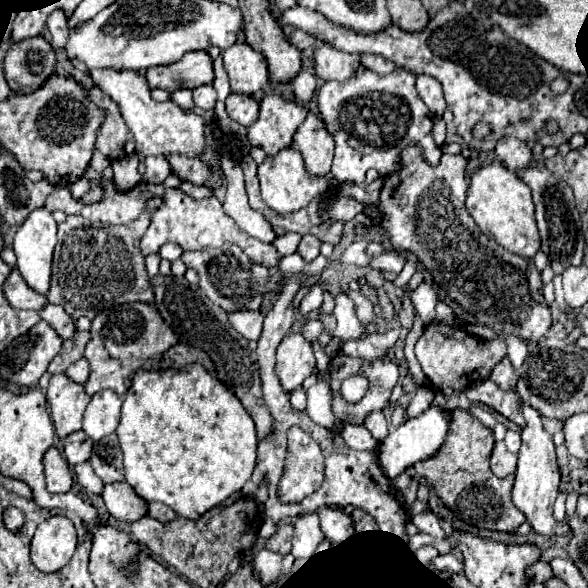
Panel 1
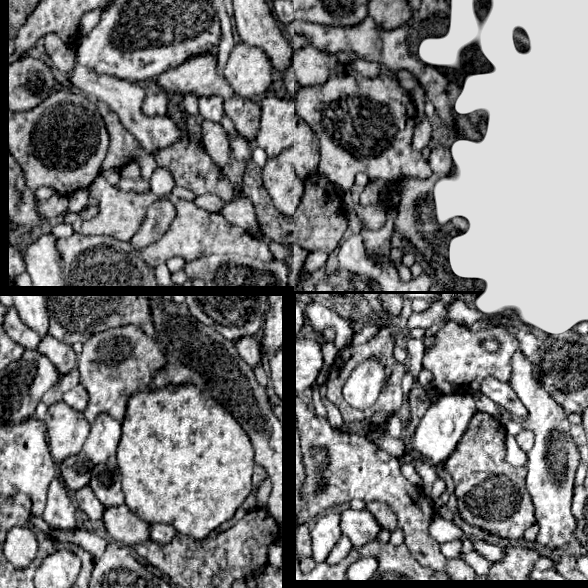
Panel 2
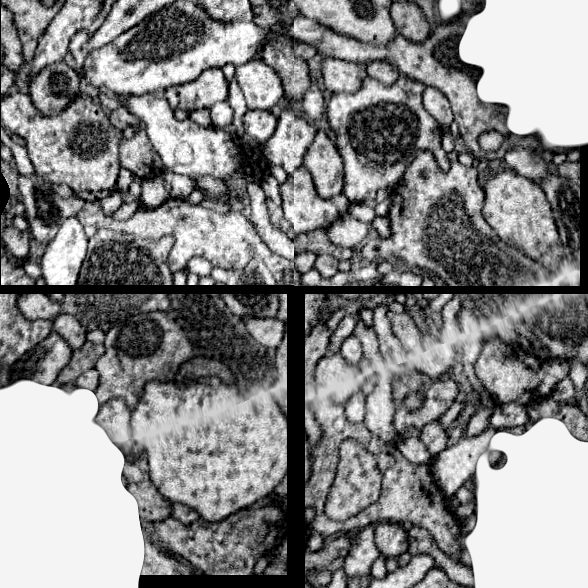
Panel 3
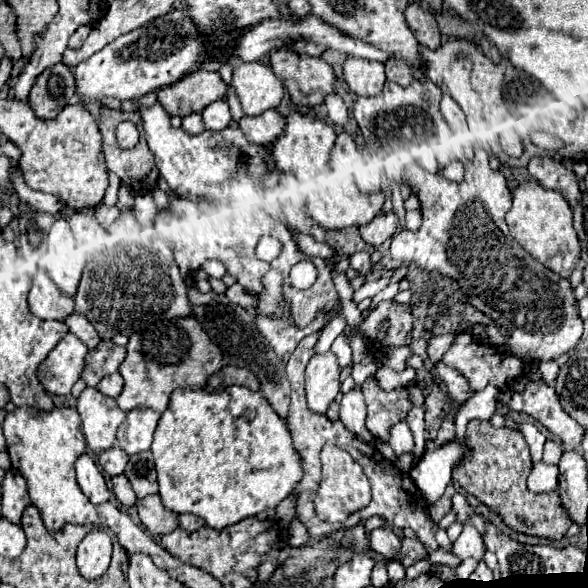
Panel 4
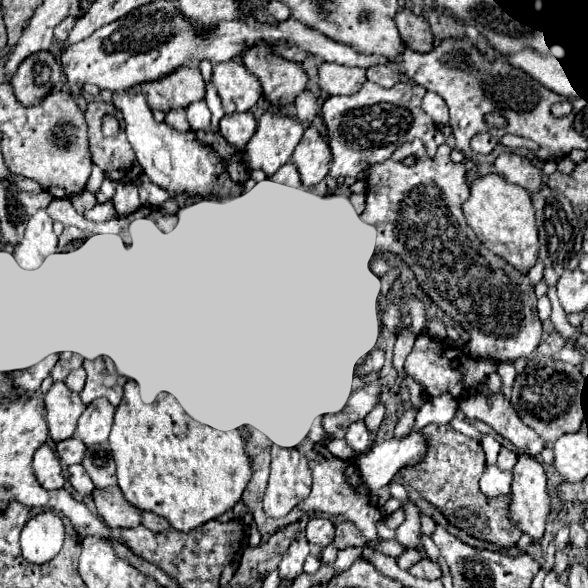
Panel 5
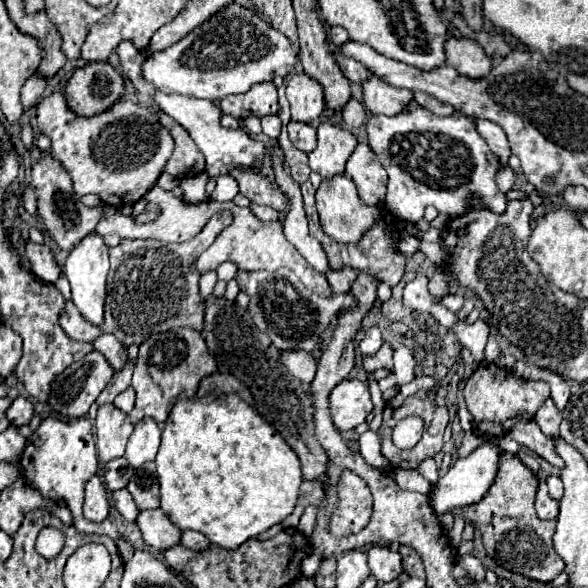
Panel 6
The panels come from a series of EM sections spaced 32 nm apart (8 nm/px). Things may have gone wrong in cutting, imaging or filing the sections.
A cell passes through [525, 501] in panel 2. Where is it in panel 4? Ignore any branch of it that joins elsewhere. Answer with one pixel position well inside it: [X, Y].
[496, 463]

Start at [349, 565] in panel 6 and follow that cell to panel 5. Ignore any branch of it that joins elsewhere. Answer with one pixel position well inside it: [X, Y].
[291, 567]

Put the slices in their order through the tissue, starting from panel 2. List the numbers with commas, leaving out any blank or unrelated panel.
2, 6, 1, 3, 5, 4

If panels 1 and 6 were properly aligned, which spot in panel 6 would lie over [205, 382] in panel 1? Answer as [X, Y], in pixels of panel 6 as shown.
[244, 413]

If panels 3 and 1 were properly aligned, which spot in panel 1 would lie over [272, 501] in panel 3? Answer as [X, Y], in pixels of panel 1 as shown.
[244, 497]

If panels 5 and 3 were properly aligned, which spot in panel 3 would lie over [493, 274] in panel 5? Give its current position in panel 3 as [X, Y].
[522, 278]

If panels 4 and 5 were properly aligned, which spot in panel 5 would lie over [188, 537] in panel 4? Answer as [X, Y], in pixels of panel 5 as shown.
[154, 536]

